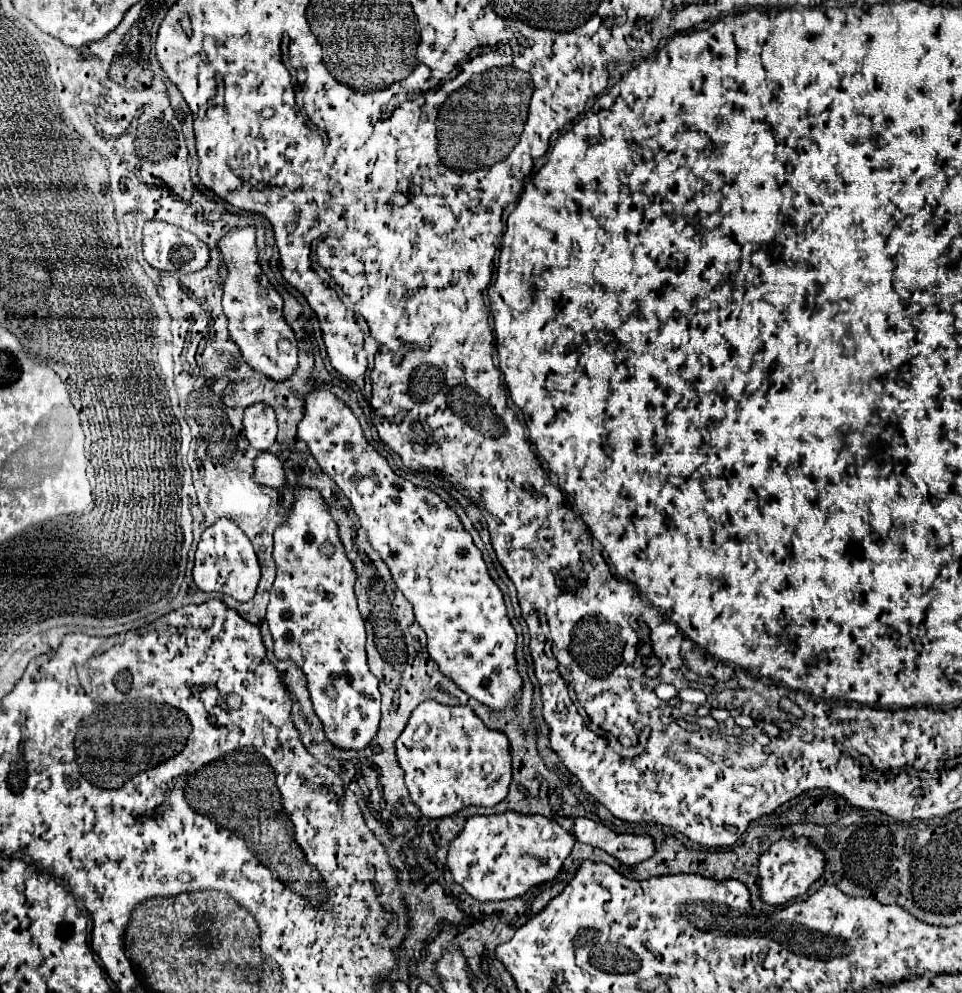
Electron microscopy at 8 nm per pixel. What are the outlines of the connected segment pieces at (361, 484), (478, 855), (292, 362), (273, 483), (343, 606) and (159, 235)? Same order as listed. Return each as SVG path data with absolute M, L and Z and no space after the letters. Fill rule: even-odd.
M313 390L305 402L305 418L297 426L299 438L307 442L311 454L325 474L329 474L341 492L351 500L361 526L369 534L371 546L387 562L397 588L413 604L415 618L427 634L427 650L439 670L451 678L463 692L503 710L511 698L521 694L521 676L515 670L515 630L507 618L503 594L487 572L481 550L473 544L471 534L463 528L459 516L429 488L421 488L397 476L387 460L367 442L355 414L329 390Z
M491 814L471 816L463 832L451 842L447 866L453 878L477 900L509 900L529 888L553 880L575 844L573 834L545 816Z
M255 226L229 230L219 238L217 248L229 270L223 284L223 312L229 318L229 334L241 348L243 358L251 368L263 372L275 382L287 380L297 370L297 340L295 332L283 318L283 298L269 284L257 260Z
M263 452L255 462L255 480L271 488L281 488L285 484L285 472L281 462L273 458L273 454Z
M295 486L293 494L293 506L289 508L285 522L279 524L273 534L273 560L277 564L277 578L267 608L267 624L275 640L275 656L279 660L293 660L307 674L313 710L321 718L327 738L343 750L359 750L365 748L377 734L381 720L381 694L377 690L377 678L367 666L365 624L359 614L354 591L357 574L353 562L345 554L345 548L339 540L337 522L331 518L321 492L317 488Z
M149 220L143 226L143 256L157 270L163 270L163 272L177 270L177 272L187 274L187 272L197 272L197 270L207 266L209 248L207 248L205 242L201 242L195 234L191 234L187 230L171 226L163 220Z

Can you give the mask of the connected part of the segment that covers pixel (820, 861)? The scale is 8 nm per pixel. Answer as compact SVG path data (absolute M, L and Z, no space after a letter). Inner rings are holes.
M805 836L791 838L791 840L777 840L759 856L757 864L757 886L759 886L759 898L765 904L781 906L787 900L793 900L807 892L807 888L821 878L825 872L825 854Z

